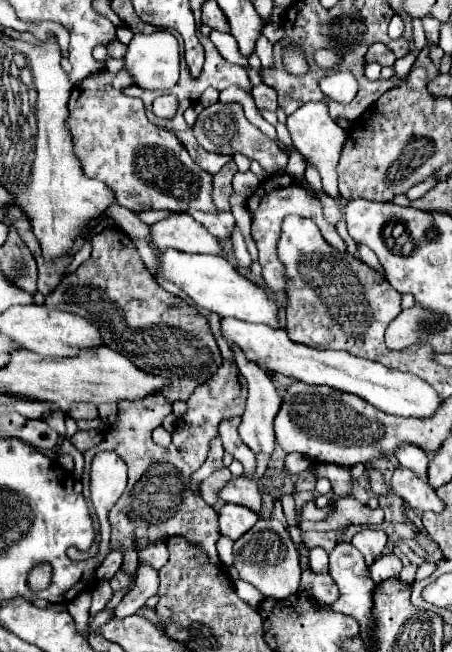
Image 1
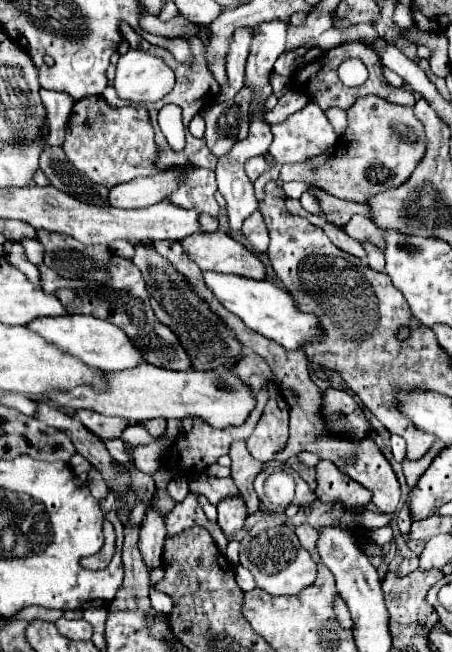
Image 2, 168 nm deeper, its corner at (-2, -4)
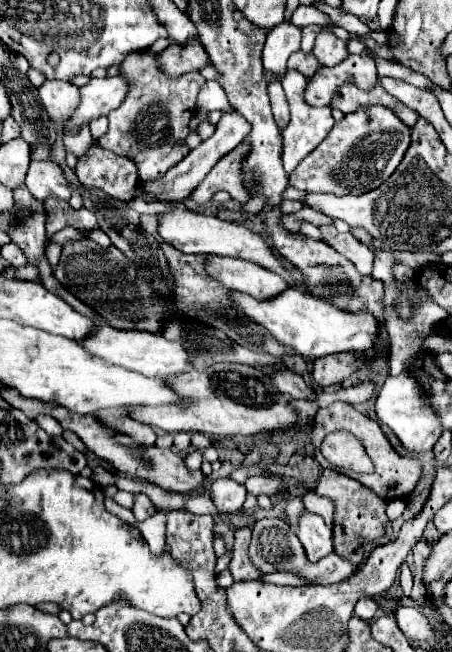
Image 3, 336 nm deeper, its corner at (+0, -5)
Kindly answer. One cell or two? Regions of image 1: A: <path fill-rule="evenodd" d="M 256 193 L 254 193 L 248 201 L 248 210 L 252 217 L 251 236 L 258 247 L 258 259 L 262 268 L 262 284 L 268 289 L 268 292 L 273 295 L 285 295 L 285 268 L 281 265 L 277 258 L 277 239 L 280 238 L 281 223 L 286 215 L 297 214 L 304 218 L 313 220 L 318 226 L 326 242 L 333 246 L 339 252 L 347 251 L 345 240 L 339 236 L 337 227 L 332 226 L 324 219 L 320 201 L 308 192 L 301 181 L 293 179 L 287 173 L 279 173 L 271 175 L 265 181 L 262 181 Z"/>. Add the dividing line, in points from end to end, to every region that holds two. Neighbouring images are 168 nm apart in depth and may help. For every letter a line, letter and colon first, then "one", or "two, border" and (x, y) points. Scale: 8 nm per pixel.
A: one

